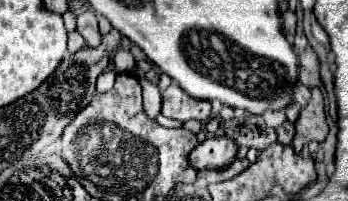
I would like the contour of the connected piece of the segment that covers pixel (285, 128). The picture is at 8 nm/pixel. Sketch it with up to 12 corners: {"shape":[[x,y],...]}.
{"shape":[[286,120],[276,128],[278,142],[286,146],[294,138],[294,126]]}

